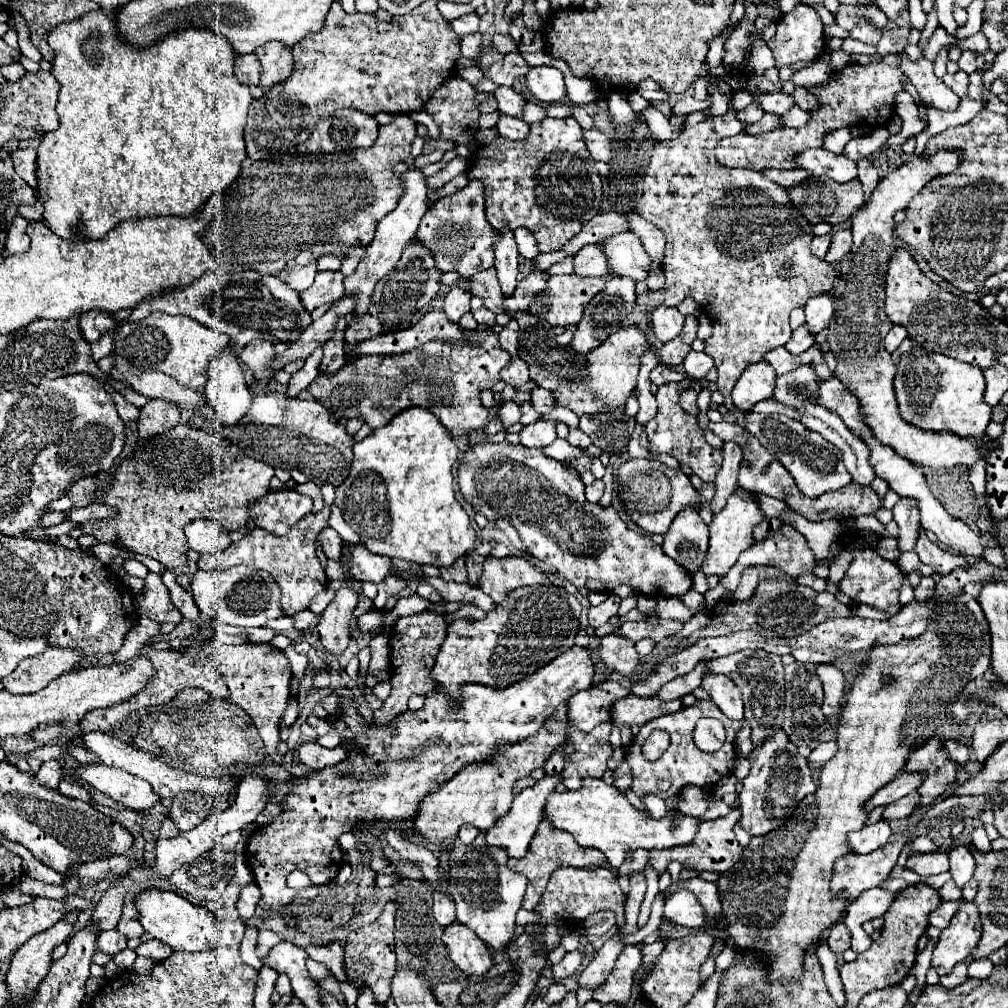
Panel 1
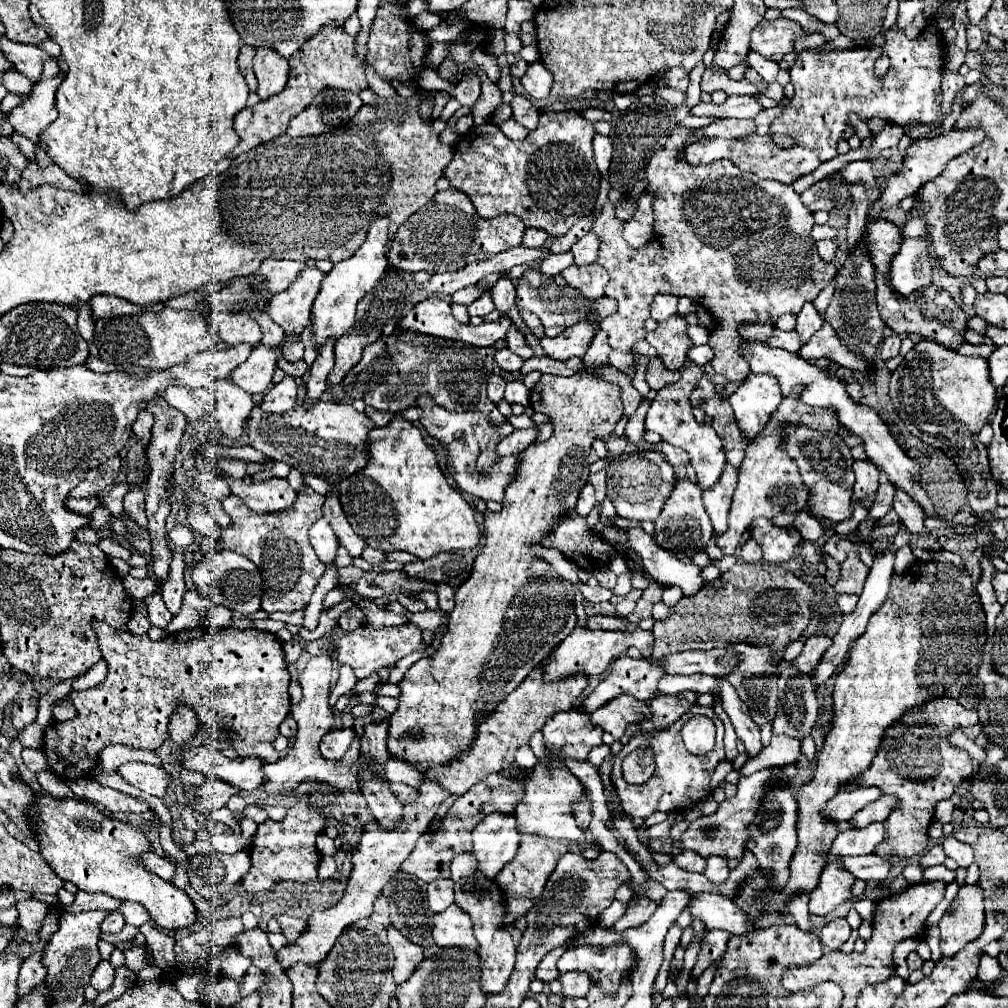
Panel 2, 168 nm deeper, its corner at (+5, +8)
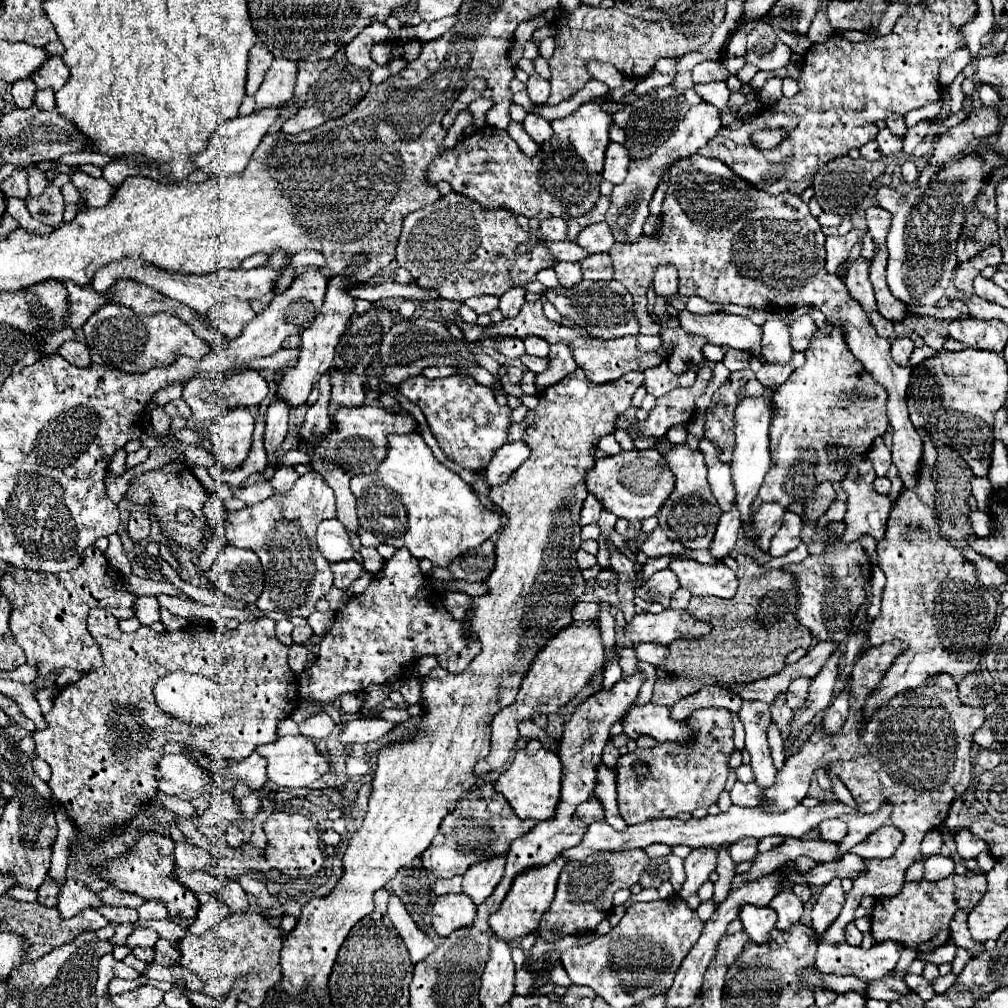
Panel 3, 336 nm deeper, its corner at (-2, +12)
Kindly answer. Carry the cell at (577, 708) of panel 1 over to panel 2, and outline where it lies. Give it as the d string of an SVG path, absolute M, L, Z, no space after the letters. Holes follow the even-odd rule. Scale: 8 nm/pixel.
M620 695L598 711L590 713L590 719L594 725L600 725L616 741L620 741L628 725L652 719L652 713L648 709L648 703L636 701L632 695Z

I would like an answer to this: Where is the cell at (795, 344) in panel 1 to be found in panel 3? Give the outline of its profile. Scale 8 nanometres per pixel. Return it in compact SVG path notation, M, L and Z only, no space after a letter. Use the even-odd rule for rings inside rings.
M771 311L763 325L763 355L769 361L779 361L781 365L789 363L793 357L791 349L791 333L779 311Z

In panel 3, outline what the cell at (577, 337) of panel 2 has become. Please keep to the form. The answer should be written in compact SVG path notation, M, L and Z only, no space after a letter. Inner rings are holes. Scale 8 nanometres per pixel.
M557 341L551 345L549 351L549 367L543 373L537 373L537 387L545 389L549 385L555 385L557 381L561 381L563 377L567 377L569 373L573 373L577 369L575 359L571 355L571 345L569 341Z

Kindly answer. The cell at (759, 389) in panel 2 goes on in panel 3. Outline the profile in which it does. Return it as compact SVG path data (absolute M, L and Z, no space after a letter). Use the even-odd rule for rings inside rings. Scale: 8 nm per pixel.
M747 397L737 405L735 411L735 451L733 451L733 459L731 459L731 473L733 473L733 483L735 483L735 503L741 511L741 521L745 527L745 535L751 539L751 501L757 497L759 487L763 483L763 477L769 471L771 465L771 457L769 457L769 429L771 429L771 421L775 415L775 405L771 401L771 397Z

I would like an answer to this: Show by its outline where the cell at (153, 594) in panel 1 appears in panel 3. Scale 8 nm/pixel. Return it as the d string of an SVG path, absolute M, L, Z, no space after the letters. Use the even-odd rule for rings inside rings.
M161 609L161 623L165 625L165 629L167 629L167 631L181 631L181 629L185 629L185 627L189 625L189 621L187 621L187 619L177 617L177 615L169 613L167 609Z

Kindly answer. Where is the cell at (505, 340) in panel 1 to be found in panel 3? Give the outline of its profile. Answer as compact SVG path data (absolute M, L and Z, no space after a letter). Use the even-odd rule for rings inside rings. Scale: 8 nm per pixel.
M529 335L523 339L523 343L525 343L525 349L529 355L535 355L535 357L547 357L549 355L549 343L543 341L541 337Z

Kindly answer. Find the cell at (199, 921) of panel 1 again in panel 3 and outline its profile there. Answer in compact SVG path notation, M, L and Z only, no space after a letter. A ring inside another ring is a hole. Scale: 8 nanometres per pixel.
M139 831L135 837L135 843L117 859L113 861L103 861L93 873L111 887L127 891L127 893L137 893L143 899L159 899L171 917L183 917L183 919L193 919L199 911L199 901L191 889L175 881L173 873L175 857L173 857L173 839L159 835L155 831Z

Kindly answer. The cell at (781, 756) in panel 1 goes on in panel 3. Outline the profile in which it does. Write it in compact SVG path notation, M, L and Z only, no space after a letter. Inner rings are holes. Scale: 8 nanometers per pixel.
M791 887L781 889L773 899L771 899L771 909L777 911L777 927L779 929L789 929L795 921L801 919L803 915L803 903L801 899L793 893Z

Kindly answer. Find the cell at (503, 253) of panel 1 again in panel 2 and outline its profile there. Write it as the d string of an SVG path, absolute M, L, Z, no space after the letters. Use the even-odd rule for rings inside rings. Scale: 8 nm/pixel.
M508 277L500 279L494 287L492 287L492 301L494 301L494 307L500 311L500 313L508 313L516 303L516 289L512 285L512 281Z

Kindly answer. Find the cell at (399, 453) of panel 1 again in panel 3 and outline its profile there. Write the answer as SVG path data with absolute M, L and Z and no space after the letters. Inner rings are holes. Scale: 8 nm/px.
M419 433L391 435L385 461L371 475L355 475L351 491L357 497L359 525L371 531L379 543L389 543L397 549L405 547L417 559L429 559L437 567L447 567L459 553L479 547L501 527L499 517L481 505L479 497L455 471L439 463Z

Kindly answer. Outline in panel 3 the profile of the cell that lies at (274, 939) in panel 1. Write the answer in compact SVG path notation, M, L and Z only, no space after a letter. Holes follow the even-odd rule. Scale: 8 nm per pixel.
M231 913L221 923L209 927L203 935L187 935L181 939L181 965L205 981L205 995L213 995L217 999L225 999L233 987L235 977L243 975L247 979L247 991L241 993L239 1001L257 1007L263 1005L267 989L281 981L281 941L283 933L265 921L259 913Z

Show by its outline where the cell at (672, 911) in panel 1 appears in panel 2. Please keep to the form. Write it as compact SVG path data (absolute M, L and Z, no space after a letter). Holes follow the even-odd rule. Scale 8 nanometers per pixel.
M698 893L688 901L692 917L700 917L708 929L724 929L732 935L756 929L756 923L730 899L718 893Z

